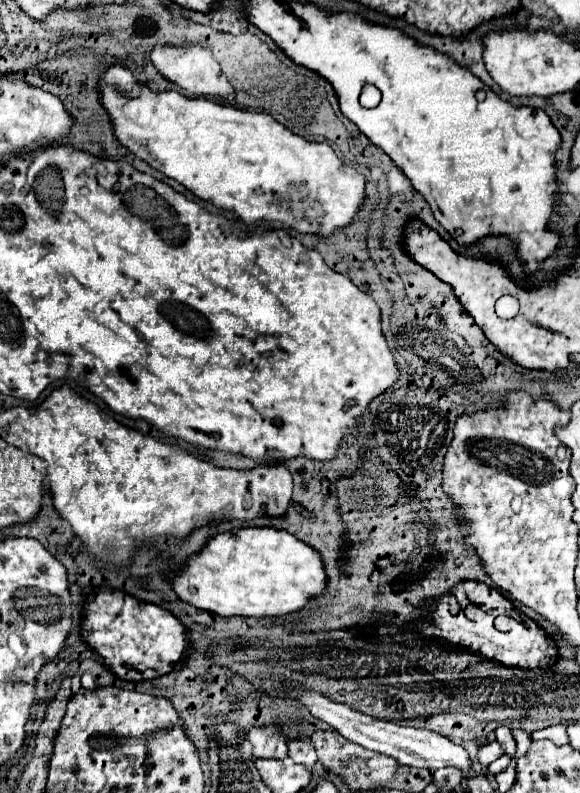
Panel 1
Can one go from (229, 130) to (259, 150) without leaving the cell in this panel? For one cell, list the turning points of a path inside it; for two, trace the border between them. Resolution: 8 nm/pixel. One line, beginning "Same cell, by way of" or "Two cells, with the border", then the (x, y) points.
Same cell, by way of (237, 149)

